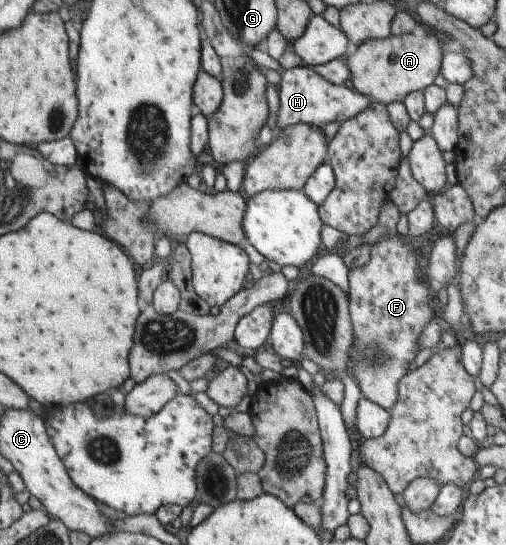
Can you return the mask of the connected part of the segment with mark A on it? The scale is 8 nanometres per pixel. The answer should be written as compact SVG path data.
M390 34L382 40L365 42L353 49L347 58L350 67L350 80L354 88L383 105L390 102L402 102L413 91L423 91L432 84L438 74L442 58L440 42L434 34L414 36L414 34Z

